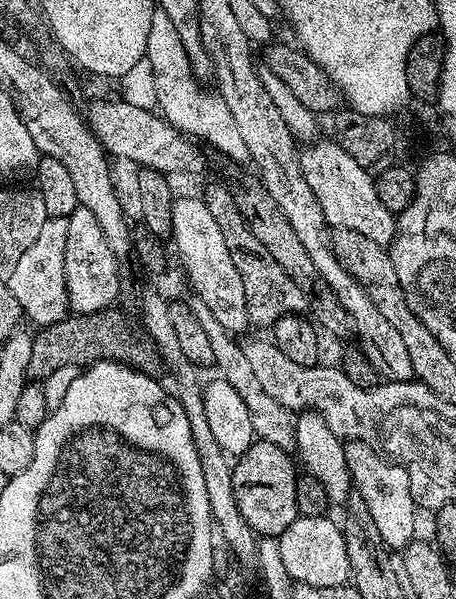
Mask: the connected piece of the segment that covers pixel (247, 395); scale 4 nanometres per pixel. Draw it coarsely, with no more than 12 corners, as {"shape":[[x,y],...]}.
{"shape":[[191,298],[213,366],[244,401],[255,436],[293,452],[295,416],[260,385],[239,340]]}

